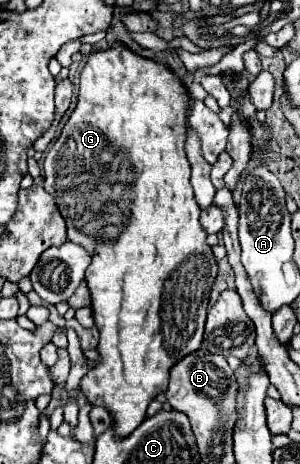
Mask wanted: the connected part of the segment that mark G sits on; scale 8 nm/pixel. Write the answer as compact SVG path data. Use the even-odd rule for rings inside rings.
M115 44L109 50L97 50L89 56L83 72L81 72L81 82L79 82L79 100L77 108L69 116L59 140L53 144L53 148L47 152L45 162L43 162L43 172L45 172L45 190L55 198L61 216L67 222L67 234L69 240L83 246L93 262L87 268L87 286L91 292L91 312L95 326L99 330L99 360L97 364L81 378L81 392L89 400L91 406L103 406L105 410L111 412L113 424L111 428L115 430L117 438L127 438L145 418L147 418L147 406L149 402L167 390L169 382L169 370L187 354L193 354L201 348L203 340L203 326L205 326L205 314L209 306L209 290L215 282L217 276L217 262L211 254L211 246L207 246L203 234L203 228L199 226L199 206L193 198L193 190L189 184L189 162L185 158L185 138L187 138L187 128L185 128L185 106L187 106L187 90L181 84L179 76L167 70L163 64L155 60L147 60L125 48L123 44Z

